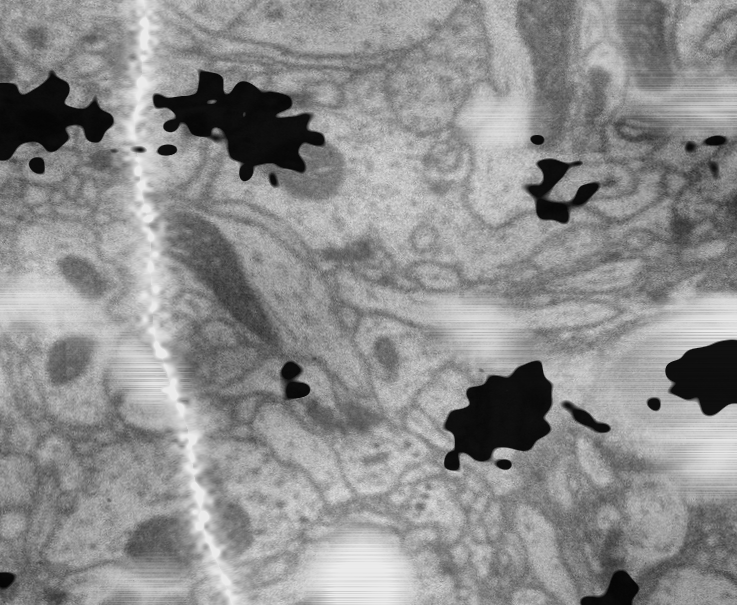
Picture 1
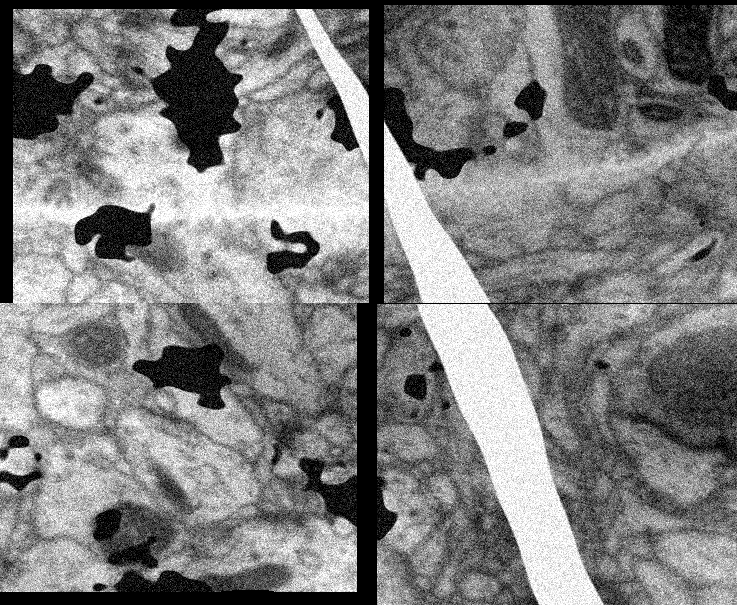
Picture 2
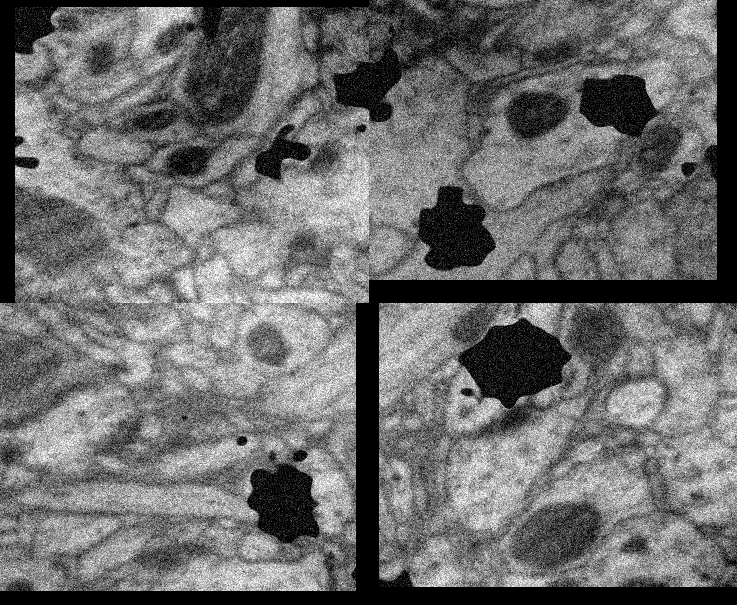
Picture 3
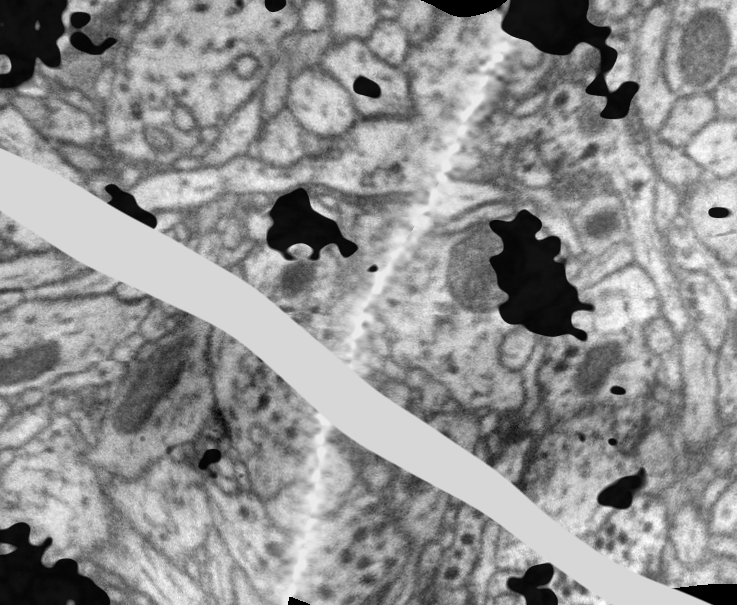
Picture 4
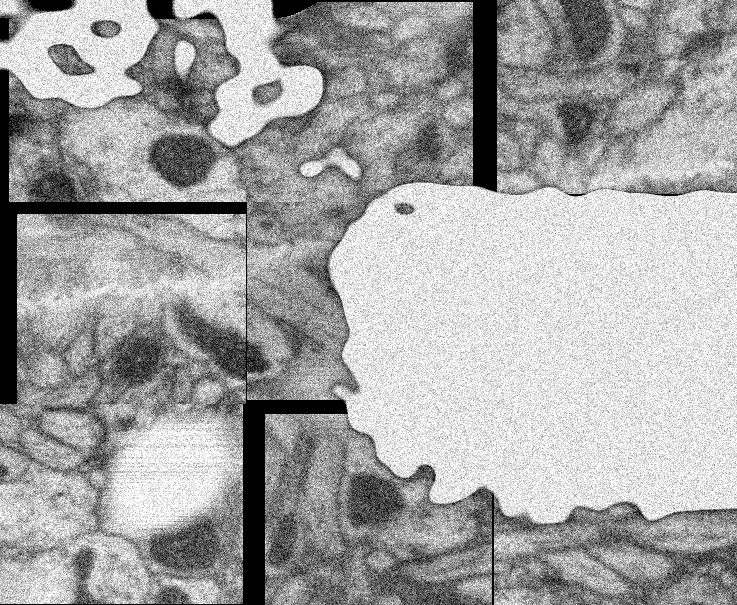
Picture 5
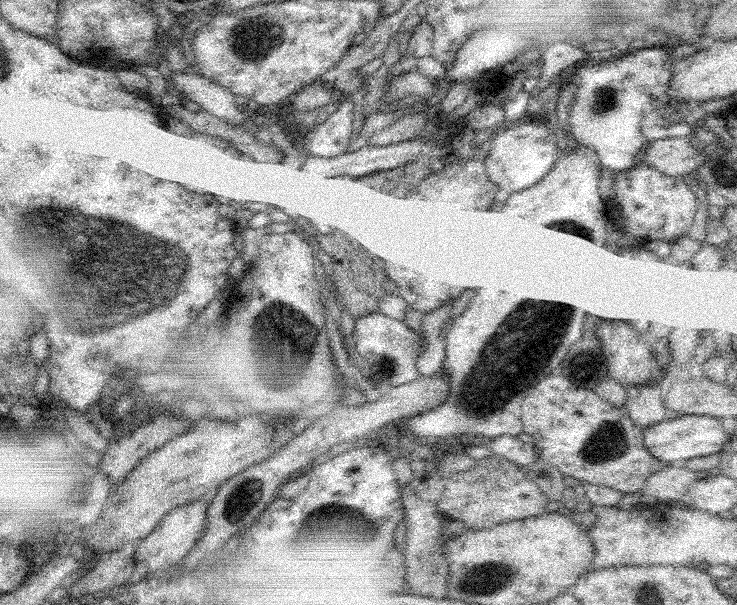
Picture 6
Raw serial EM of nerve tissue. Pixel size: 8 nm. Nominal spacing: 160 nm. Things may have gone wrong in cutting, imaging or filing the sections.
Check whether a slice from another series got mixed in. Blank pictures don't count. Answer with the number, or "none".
4

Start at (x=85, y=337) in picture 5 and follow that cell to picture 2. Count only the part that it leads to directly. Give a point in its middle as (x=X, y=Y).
(x=84, y=284)

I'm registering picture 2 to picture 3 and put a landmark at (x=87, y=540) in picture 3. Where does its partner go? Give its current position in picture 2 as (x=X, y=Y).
(x=667, y=544)

